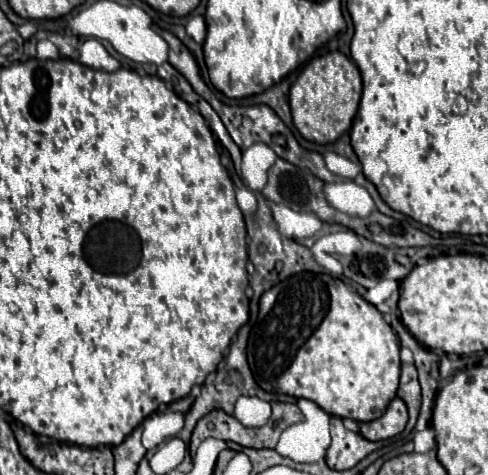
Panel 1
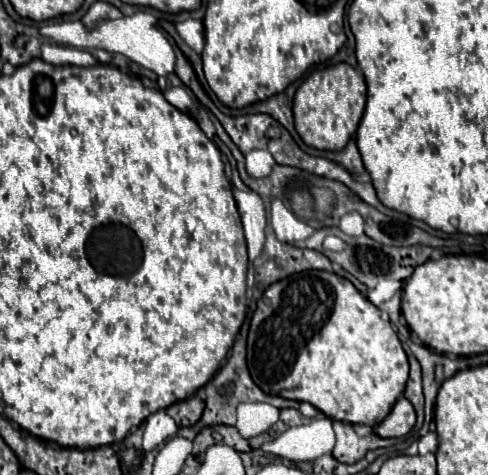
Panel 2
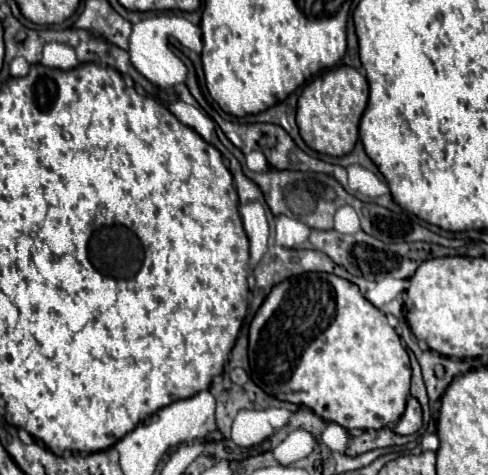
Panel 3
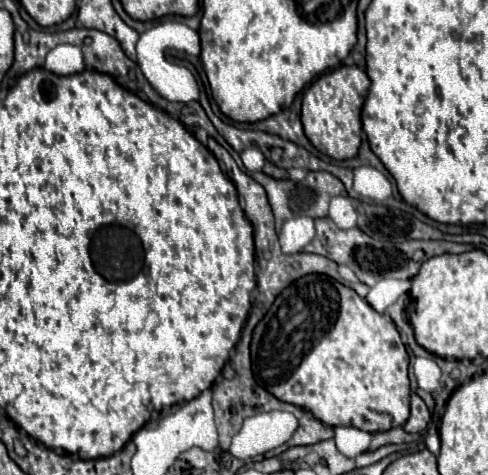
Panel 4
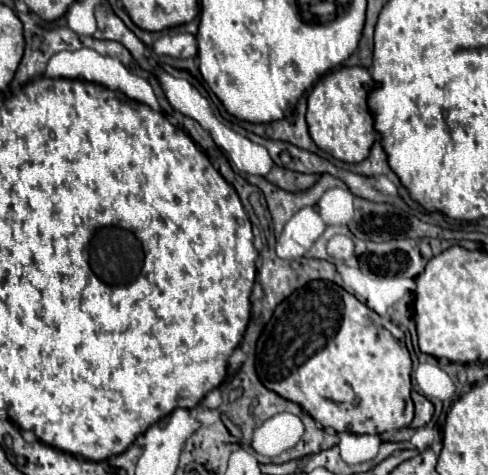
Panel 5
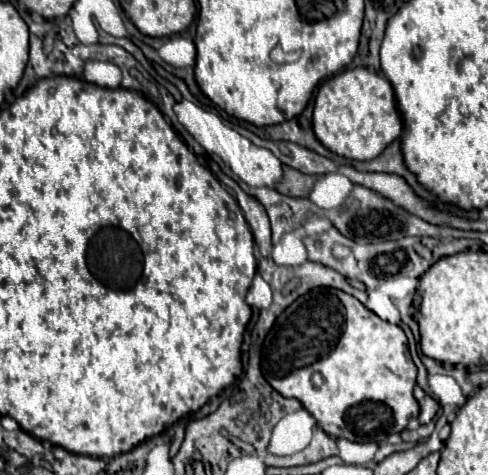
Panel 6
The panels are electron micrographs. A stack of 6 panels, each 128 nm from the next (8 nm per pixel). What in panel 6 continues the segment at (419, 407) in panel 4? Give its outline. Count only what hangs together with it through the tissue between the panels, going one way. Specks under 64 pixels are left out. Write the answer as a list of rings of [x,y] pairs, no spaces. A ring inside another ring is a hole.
[[[416,386],[414,388],[414,398],[418,400],[418,404],[420,404],[420,416],[418,416],[418,422],[420,424],[428,424],[434,416],[436,416],[436,412],[438,412],[438,402],[432,398],[432,396],[428,396],[420,386]]]

